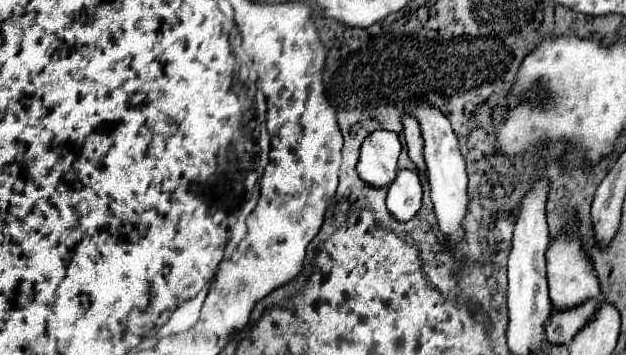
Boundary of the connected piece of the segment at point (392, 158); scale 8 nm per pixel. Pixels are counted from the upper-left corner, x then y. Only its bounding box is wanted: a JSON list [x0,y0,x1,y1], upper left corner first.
[358,132,402,186]

